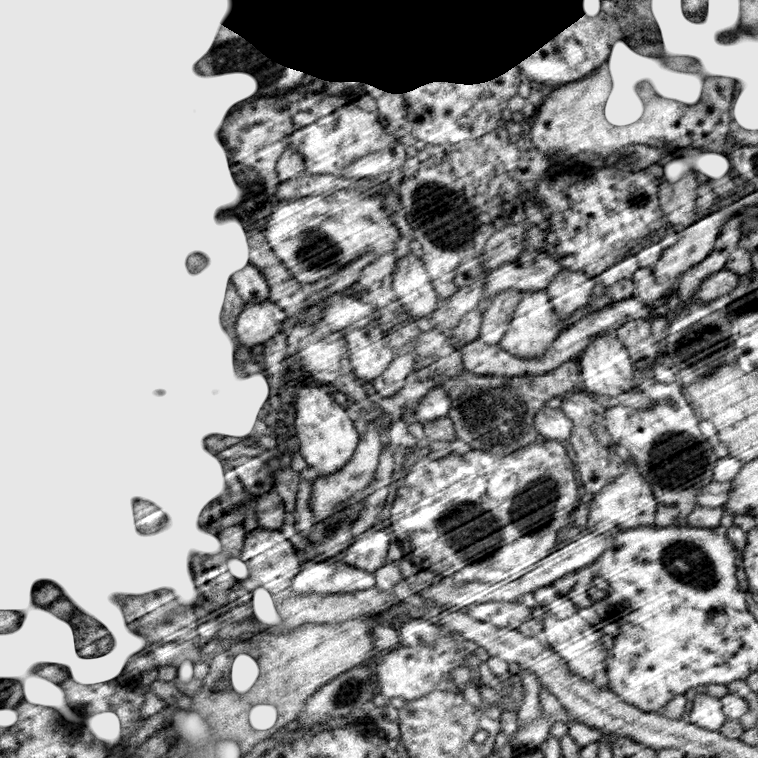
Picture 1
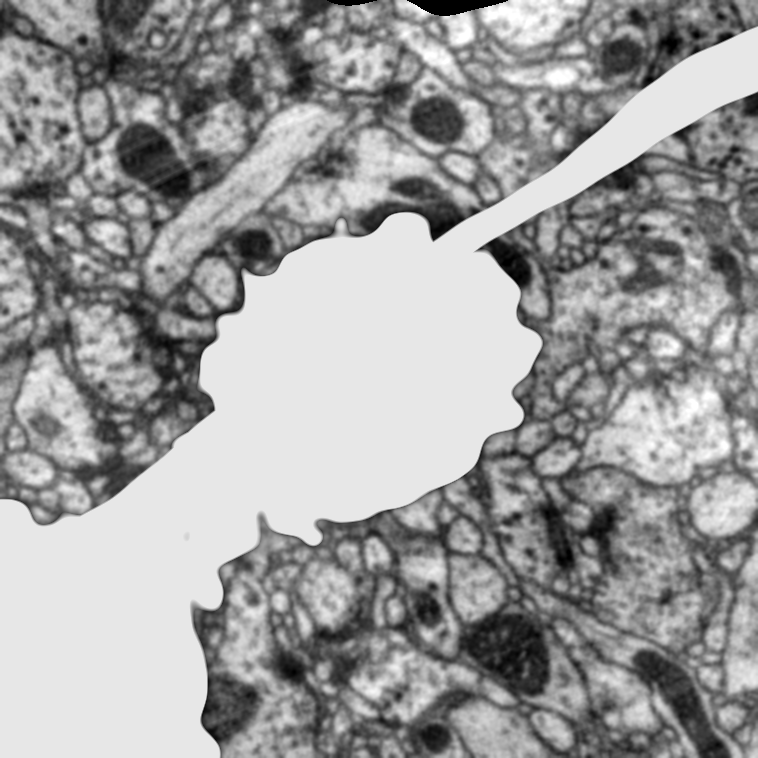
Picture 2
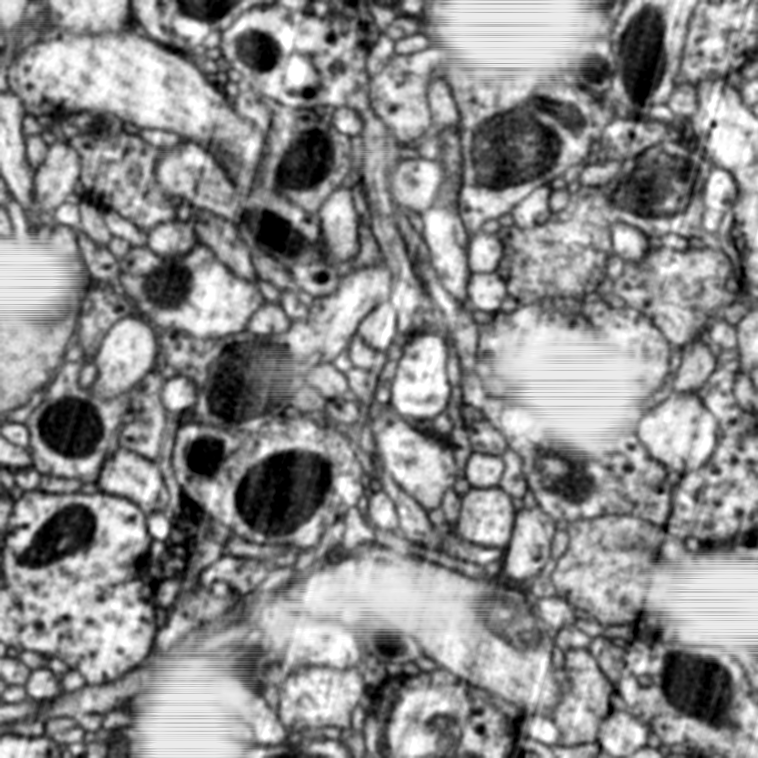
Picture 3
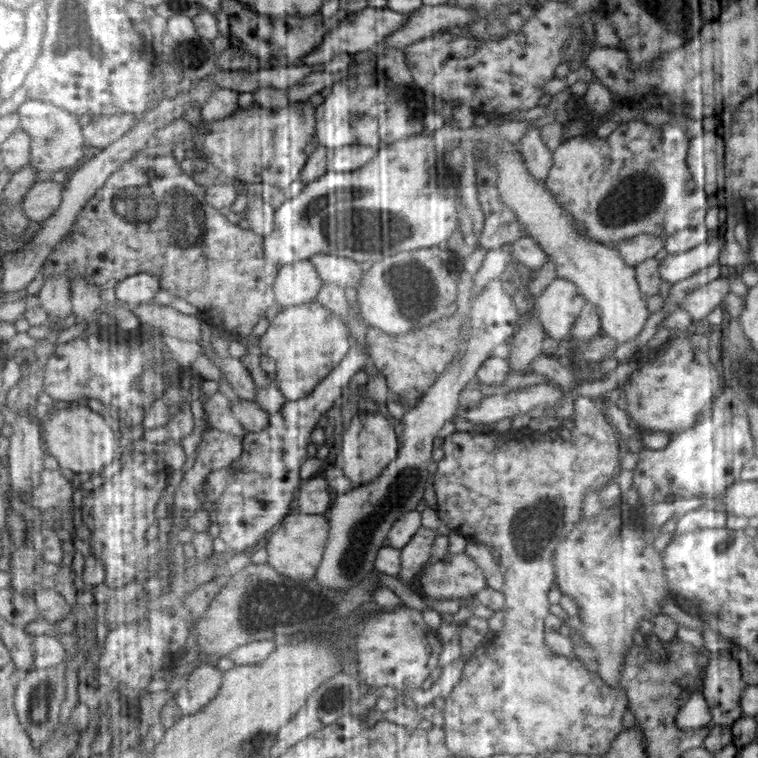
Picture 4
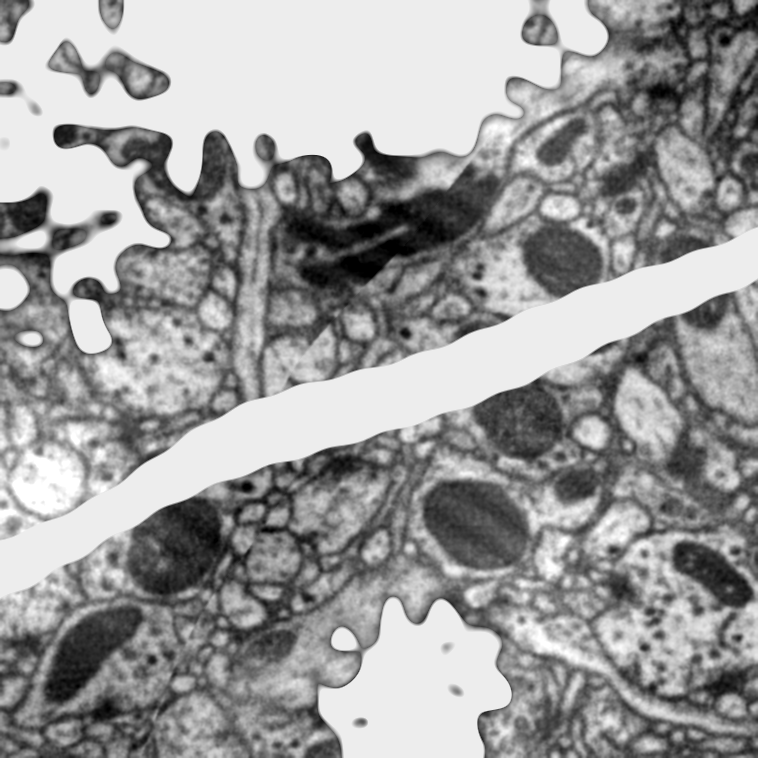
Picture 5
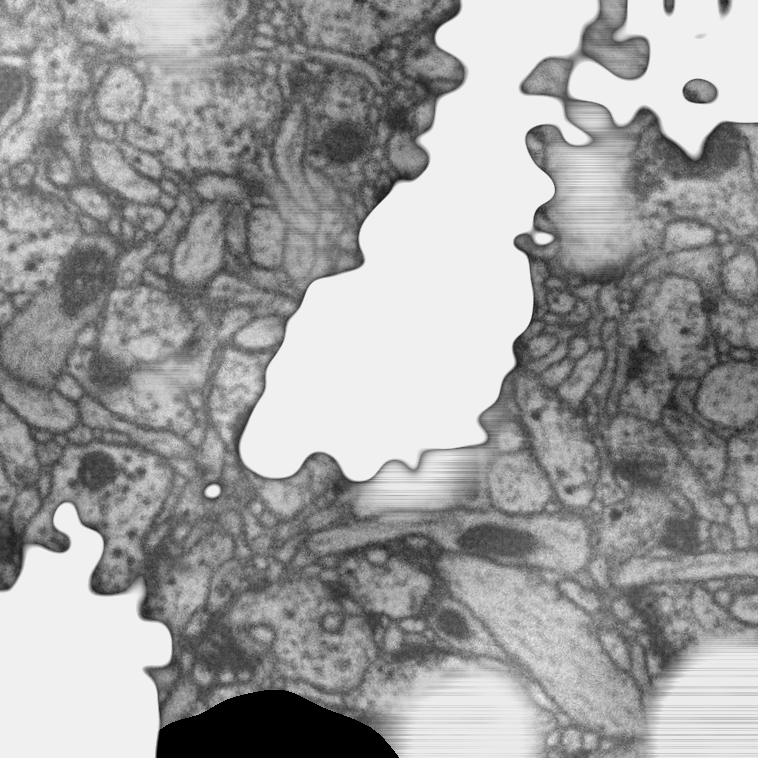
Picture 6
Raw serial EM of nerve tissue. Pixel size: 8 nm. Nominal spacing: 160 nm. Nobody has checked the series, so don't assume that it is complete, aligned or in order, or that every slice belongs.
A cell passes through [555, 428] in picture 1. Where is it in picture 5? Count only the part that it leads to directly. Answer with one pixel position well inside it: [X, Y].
[593, 433]

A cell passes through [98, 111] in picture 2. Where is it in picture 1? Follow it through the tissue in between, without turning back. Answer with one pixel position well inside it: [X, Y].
[679, 189]

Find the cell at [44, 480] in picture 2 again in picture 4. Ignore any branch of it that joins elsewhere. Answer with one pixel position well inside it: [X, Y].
[745, 499]

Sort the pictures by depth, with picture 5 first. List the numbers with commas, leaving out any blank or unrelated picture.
5, 3, 1, 6, 4, 2

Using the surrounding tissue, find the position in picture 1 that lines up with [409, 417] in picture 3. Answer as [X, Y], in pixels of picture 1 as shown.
[338, 458]

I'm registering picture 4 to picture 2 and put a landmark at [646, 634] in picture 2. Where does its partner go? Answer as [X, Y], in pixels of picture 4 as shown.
[129, 571]

